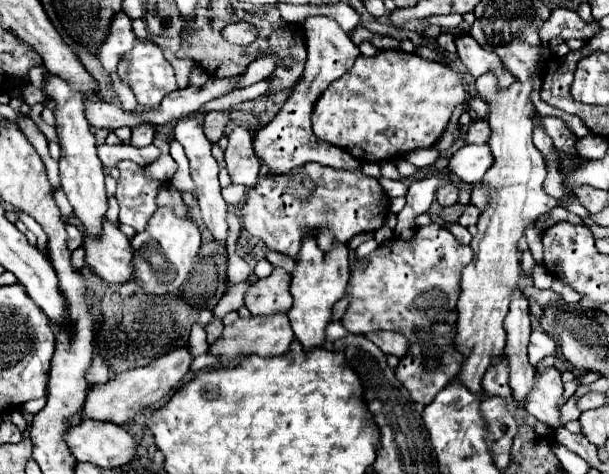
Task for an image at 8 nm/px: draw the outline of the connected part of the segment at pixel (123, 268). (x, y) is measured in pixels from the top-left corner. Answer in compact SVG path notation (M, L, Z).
M69 215L67 223L79 227L83 231L83 249L85 249L85 263L107 283L121 285L127 283L131 273L131 245L129 239L109 221L103 219L103 229L99 235L89 233L77 215Z

